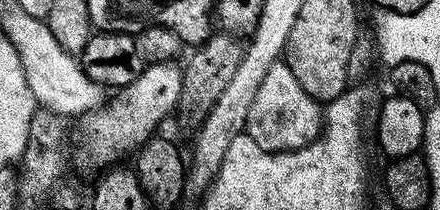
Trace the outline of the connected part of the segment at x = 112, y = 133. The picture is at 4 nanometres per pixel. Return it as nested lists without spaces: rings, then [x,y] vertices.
[[[152,63],[138,75],[138,79],[132,82],[119,94],[120,101],[109,100],[92,110],[91,113],[81,116],[80,137],[92,156],[92,161],[99,167],[108,167],[119,157],[131,154],[140,148],[142,139],[147,139],[157,132],[156,121],[160,121],[168,112],[175,110],[180,104],[180,92],[182,91],[182,69],[176,63]]]

